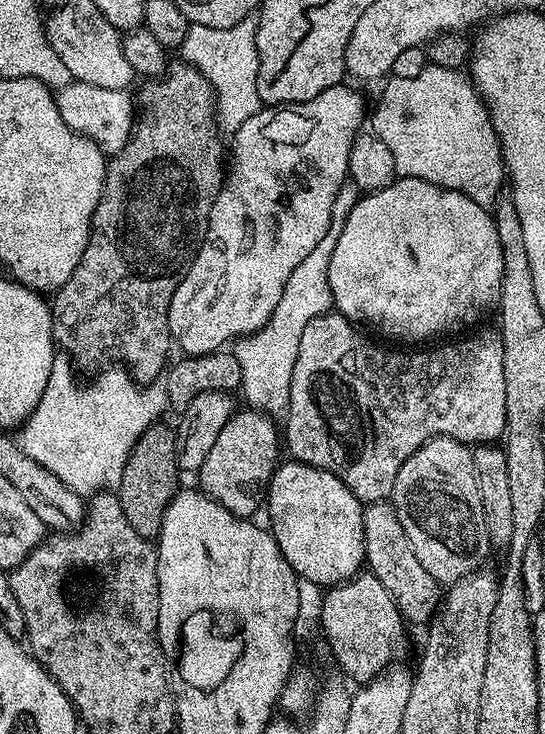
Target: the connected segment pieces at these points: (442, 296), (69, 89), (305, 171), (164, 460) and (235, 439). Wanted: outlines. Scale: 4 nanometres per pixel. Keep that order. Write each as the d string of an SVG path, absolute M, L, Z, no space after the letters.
M400 176L393 180L390 186L386 186L382 190L377 192L370 192L361 195L357 199L356 205L350 210L350 214L346 218L346 222L342 226L342 234L338 234L338 242L334 246L334 254L330 254L330 274L328 275L328 281L330 282L330 294L332 295L332 302L335 311L339 312L340 315L344 316L347 320L355 322L357 325L365 326L369 324L376 332L381 332L384 336L389 336L392 340L405 340L405 345L416 346L419 340L428 340L424 342L432 342L437 338L444 338L447 332L456 332L463 324L472 324L488 307L495 305L500 299L500 283L502 282L502 242L498 242L498 230L496 229L496 221L493 213L489 209L478 206L478 202L474 202L470 198L466 198L466 194L462 194L458 190L450 190L449 188L443 188L442 186L434 186L434 182L426 182L422 178L414 178L413 176Z
M81 80L70 83L55 93L58 114L62 120L81 136L91 138L105 154L120 152L132 136L132 129L138 119L138 108L137 105L136 108L132 105L132 100L128 95L129 93L125 90L102 90L102 86L90 86Z
M337 86L330 90L322 90L318 98L310 98L301 104L285 104L273 110L271 107L261 107L260 111L242 122L240 129L236 130L230 140L230 160L236 165L231 165L230 171L225 175L224 186L216 196L214 206L210 210L208 229L204 235L202 246L193 259L186 278L174 290L174 298L170 302L170 334L177 349L181 348L184 356L205 356L211 352L219 352L225 346L241 336L251 336L253 332L259 332L260 327L274 314L274 306L278 306L278 298L282 298L282 290L286 290L286 278L294 274L298 262L322 242L326 230L330 230L332 211L334 210L334 198L338 198L338 190L348 180L348 163L350 162L350 146L354 146L354 138L362 131L363 122L366 120L366 108L364 112L364 100L352 88Z
M163 423L151 424L138 438L126 458L126 470L122 470L118 485L120 505L126 514L126 522L130 522L130 526L134 526L134 530L138 530L138 534L147 540L159 537L168 504L181 487L182 473L176 464L177 433L173 429L171 432Z
M255 410L243 411L233 411L230 422L222 426L214 447L210 449L210 454L206 454L206 462L202 462L198 479L200 479L199 487L204 493L217 500L222 506L226 506L226 510L230 510L236 516L252 518L259 508L261 511L265 503L266 489L272 480L273 472L278 467L278 461L281 459L280 452L282 456L282 436L278 431L277 421L273 417Z

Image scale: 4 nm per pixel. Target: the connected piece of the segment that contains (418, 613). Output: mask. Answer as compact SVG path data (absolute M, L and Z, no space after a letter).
M379 500L373 504L364 504L362 514L364 531L364 559L367 571L372 572L386 586L386 594L394 602L409 625L427 625L440 607L442 588L435 578L418 562L402 526L398 522L396 508L388 500Z

